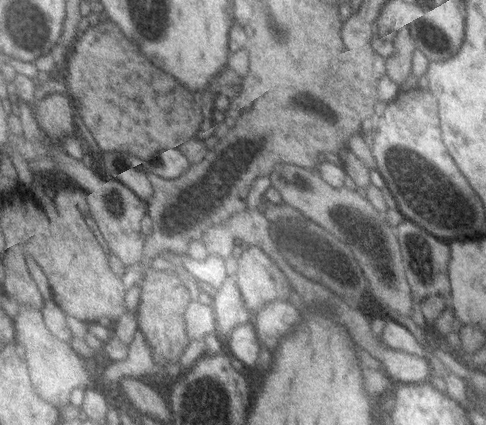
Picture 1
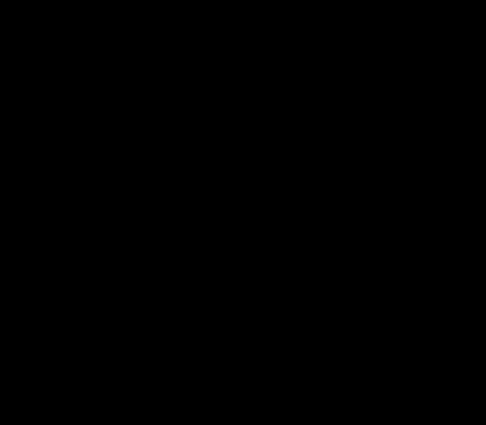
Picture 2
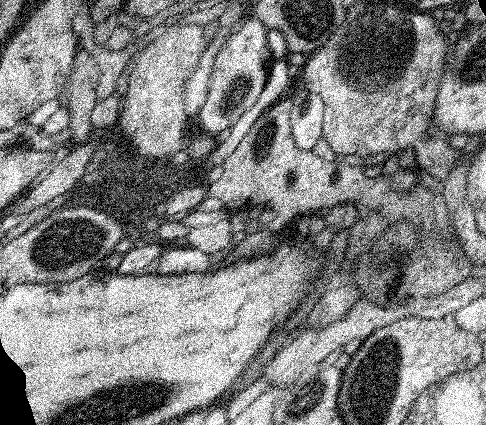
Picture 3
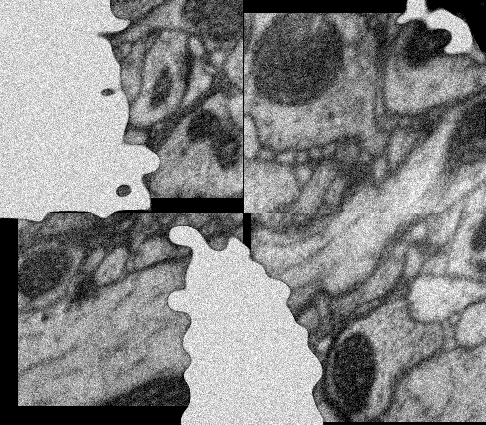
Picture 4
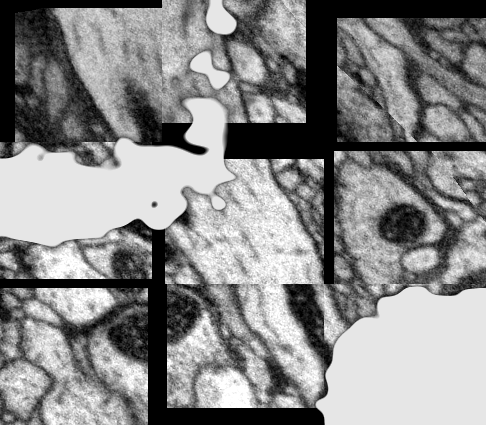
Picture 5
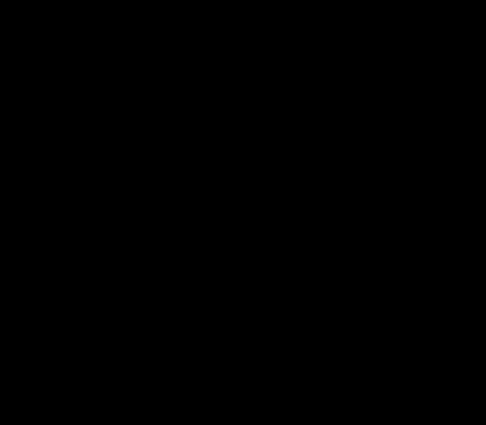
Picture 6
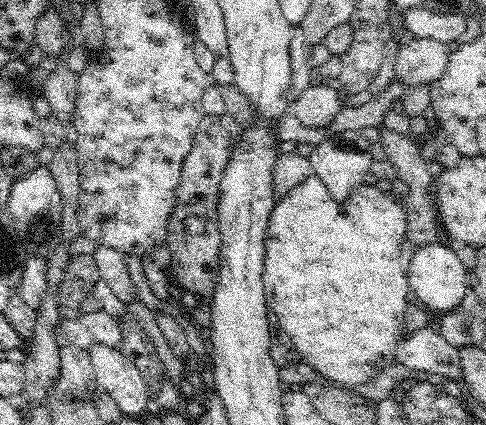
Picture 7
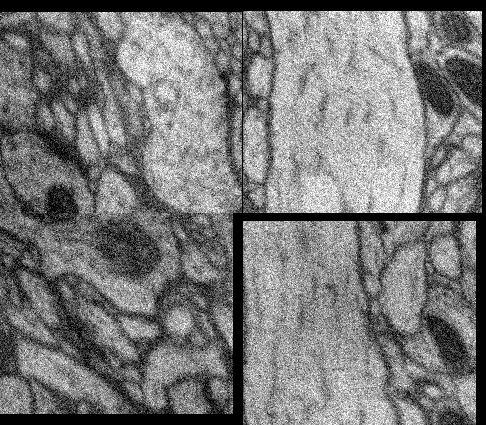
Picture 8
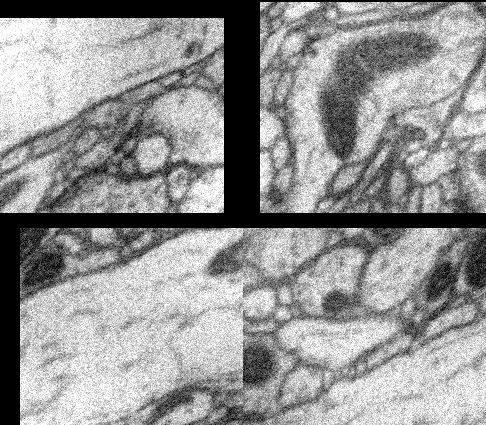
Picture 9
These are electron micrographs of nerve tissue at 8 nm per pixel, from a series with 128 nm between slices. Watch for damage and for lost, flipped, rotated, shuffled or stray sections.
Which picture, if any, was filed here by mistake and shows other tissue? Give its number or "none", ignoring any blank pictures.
7

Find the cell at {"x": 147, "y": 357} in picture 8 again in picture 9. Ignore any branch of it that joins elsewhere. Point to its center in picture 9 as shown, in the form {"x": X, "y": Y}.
{"x": 202, "y": 134}

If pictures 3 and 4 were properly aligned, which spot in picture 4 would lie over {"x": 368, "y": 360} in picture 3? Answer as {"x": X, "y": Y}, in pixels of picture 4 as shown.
{"x": 341, "y": 353}

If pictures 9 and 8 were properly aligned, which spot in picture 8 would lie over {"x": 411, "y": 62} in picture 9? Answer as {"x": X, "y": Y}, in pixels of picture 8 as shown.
{"x": 186, "y": 156}

